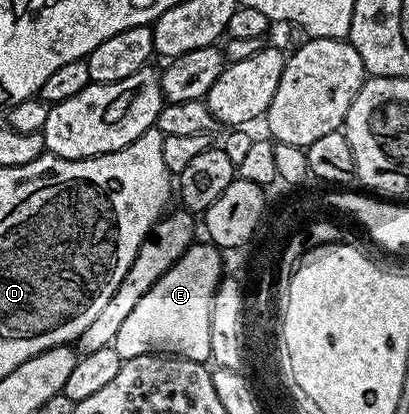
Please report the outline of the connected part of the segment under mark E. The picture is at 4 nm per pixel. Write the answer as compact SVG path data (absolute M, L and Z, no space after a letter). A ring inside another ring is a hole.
M211 243L203 244L191 244L170 267L170 271L166 271L166 275L162 275L162 279L158 279L158 283L154 283L154 287L150 287L142 299L138 299L114 342L121 362L147 353L185 357L201 363L211 358L210 307L222 280L222 253Z

